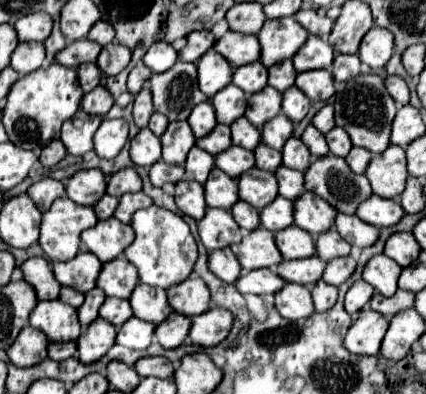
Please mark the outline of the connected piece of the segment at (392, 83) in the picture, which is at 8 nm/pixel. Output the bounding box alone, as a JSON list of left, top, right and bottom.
[386,76,410,106]

